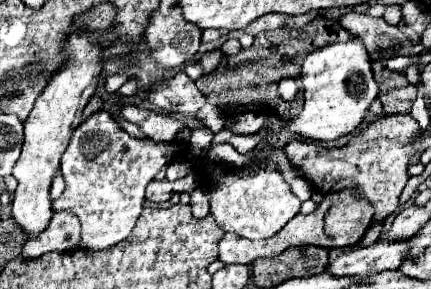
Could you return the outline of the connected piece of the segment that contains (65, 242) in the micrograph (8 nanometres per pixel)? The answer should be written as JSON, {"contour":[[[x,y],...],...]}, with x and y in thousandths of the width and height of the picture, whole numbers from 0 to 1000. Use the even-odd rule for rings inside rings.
{"contour":[[[139,730],[125,737],[107,799],[97,799],[88,820],[65,827],[51,875],[60,889],[88,889],[125,862],[153,869],[167,855],[186,855],[186,765],[167,737]]]}

